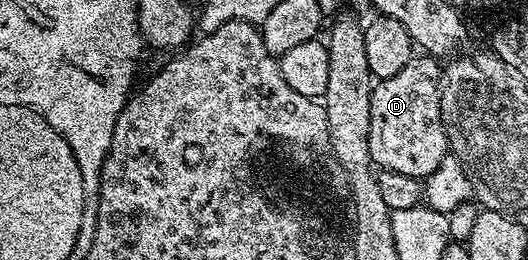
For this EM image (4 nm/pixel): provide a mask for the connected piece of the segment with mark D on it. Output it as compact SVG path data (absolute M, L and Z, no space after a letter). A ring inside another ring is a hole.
M434 57L411 58L392 77L381 80L371 93L370 153L383 171L404 173L419 181L448 157L450 139L438 110L440 63Z

